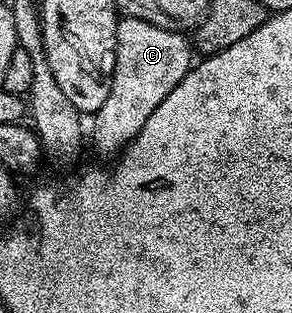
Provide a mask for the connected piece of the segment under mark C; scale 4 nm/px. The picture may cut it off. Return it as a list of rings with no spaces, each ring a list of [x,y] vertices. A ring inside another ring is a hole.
[[[121,16],[117,22],[117,57],[111,78],[111,90],[107,102],[99,106],[92,117],[91,140],[105,156],[116,157],[128,144],[136,140],[139,130],[155,114],[159,102],[183,82],[195,63],[189,49],[190,37],[184,32],[163,30],[163,26],[151,26],[139,18]]]

